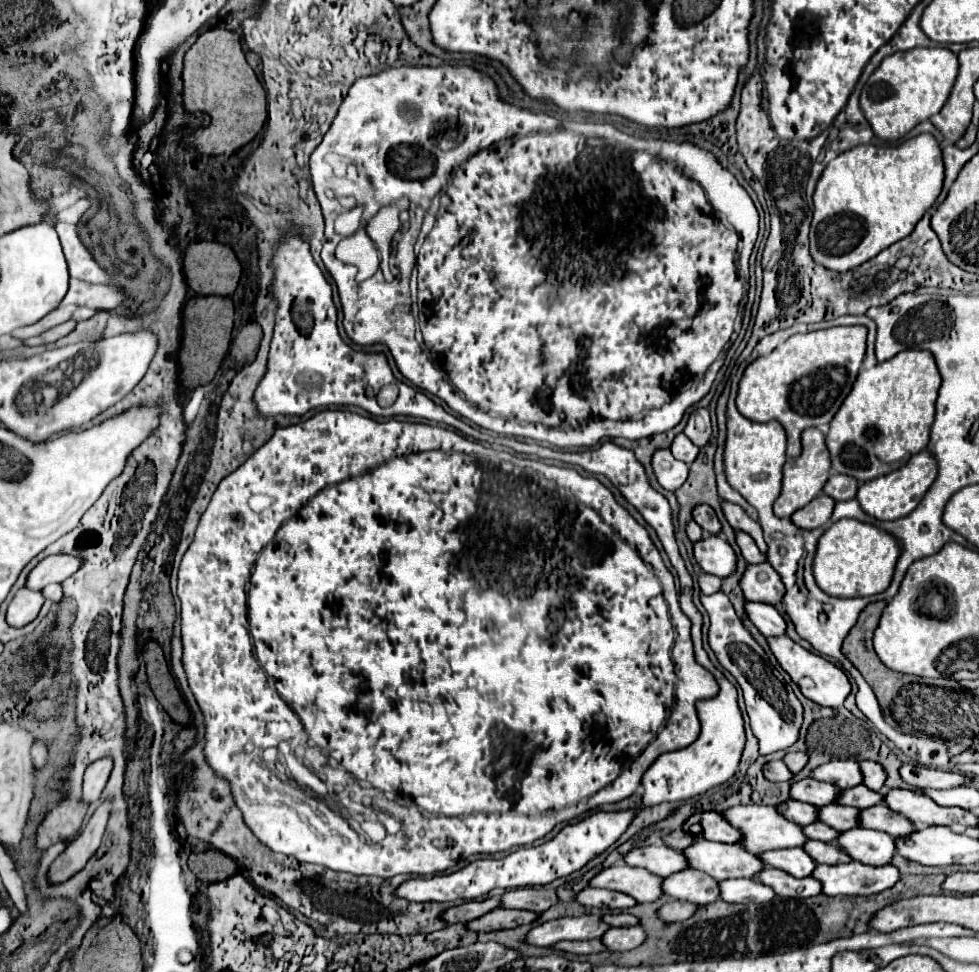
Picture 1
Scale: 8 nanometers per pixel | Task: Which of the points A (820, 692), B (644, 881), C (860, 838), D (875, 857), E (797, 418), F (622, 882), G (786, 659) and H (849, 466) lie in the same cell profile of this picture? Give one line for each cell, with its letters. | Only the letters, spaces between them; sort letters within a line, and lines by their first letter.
A G
B F
C D
E
H

